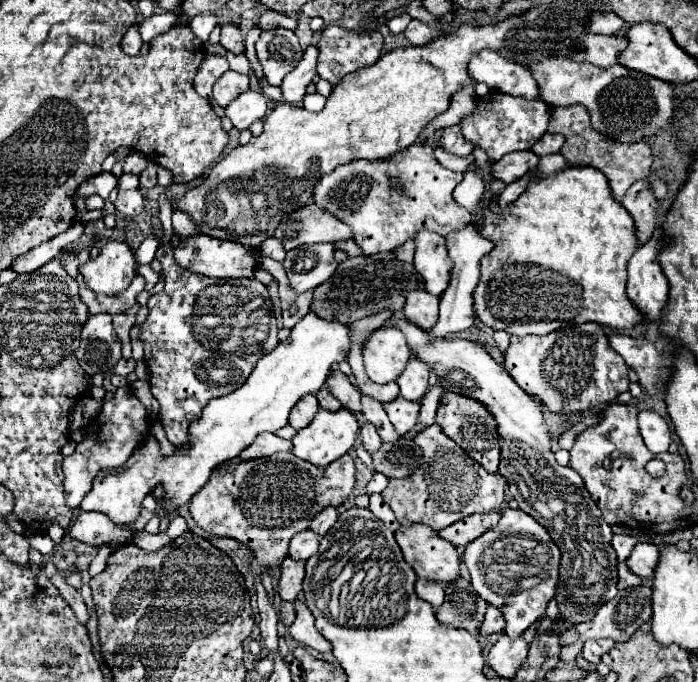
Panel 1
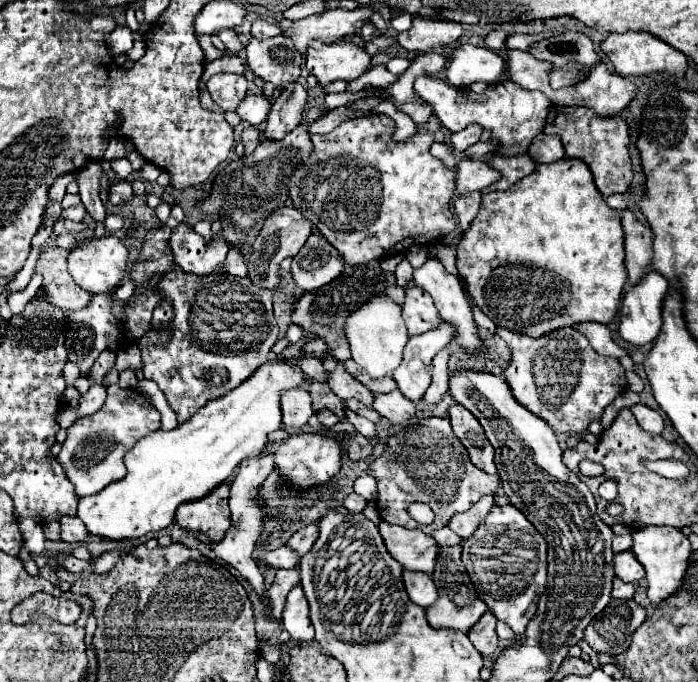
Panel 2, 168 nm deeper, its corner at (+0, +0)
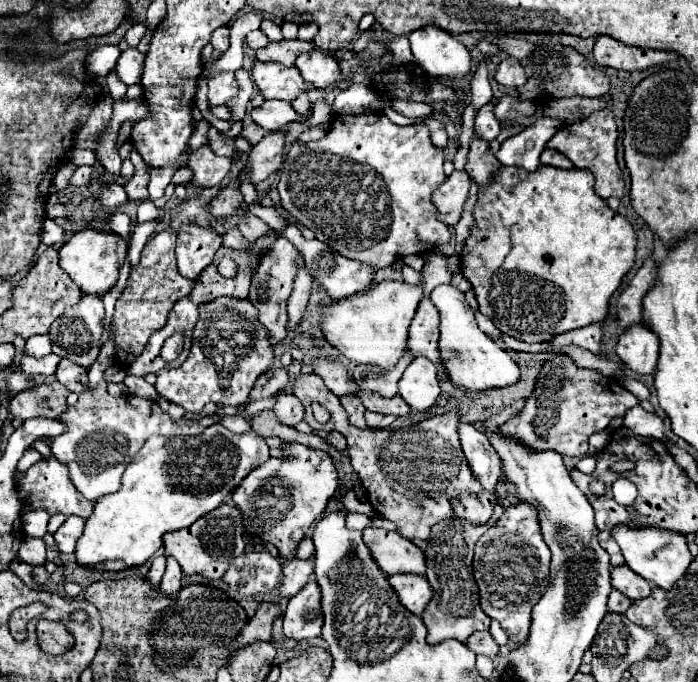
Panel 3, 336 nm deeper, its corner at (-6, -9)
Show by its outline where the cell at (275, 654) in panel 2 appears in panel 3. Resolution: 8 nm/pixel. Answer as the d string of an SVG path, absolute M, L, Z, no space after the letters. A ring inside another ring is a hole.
M262 602L262 604L258 604L258 610L256 610L254 618L250 618L248 624L242 628L242 632L238 634L238 638L232 644L232 648L236 650L236 648L246 646L246 644L256 642L256 640L270 642L272 640L272 622L278 616L282 616L280 604L276 604L276 602Z

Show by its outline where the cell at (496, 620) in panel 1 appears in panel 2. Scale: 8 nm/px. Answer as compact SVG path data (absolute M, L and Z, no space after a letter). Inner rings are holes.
M486 611L480 617L480 621L468 631L472 645L482 653L482 657L492 657L496 653L498 635L496 635L494 627L496 627L496 619L494 619L494 615L490 615L490 611Z

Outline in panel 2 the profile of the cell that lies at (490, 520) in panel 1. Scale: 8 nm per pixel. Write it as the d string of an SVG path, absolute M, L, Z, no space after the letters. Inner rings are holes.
M486 495L486 497L482 497L478 503L474 503L468 511L454 515L454 517L450 519L448 527L450 527L456 535L460 535L462 539L468 539L468 537L478 529L478 525L486 519L486 515L490 513L492 505L494 505L492 495Z

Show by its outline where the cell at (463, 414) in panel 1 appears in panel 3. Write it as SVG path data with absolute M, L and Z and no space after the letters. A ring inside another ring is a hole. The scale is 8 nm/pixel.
M462 422L458 428L458 434L460 434L464 456L474 476L488 492L494 492L496 484L502 480L502 462L496 450L490 446L488 438L474 424Z

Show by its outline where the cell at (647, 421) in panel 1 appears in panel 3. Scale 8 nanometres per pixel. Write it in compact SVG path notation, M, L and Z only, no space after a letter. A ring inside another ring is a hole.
M634 406L626 412L624 424L638 436L648 436L656 440L664 440L664 424L658 414L650 414L640 406Z

